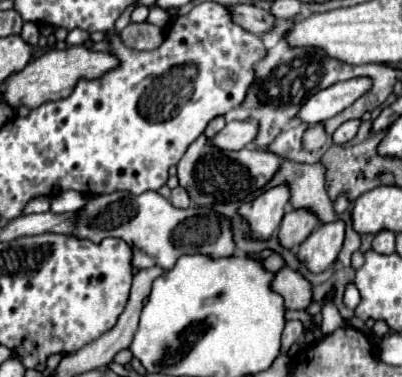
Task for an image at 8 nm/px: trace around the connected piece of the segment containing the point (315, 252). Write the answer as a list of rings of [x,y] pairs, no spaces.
[[[337,220],[331,224],[321,224],[309,234],[305,244],[301,242],[301,246],[297,250],[297,258],[301,262],[305,262],[305,266],[311,272],[319,274],[319,272],[327,270],[331,264],[335,264],[337,254],[343,244],[343,236],[345,236],[343,222]]]

